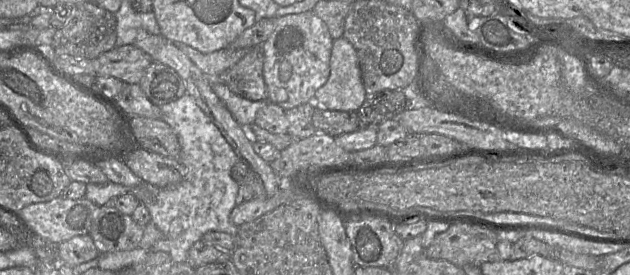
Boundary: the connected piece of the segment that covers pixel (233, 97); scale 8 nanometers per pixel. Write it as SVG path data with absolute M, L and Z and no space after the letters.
M214 82L212 89L241 126L254 123L258 110L269 102L269 100L250 101L240 97L223 82Z

